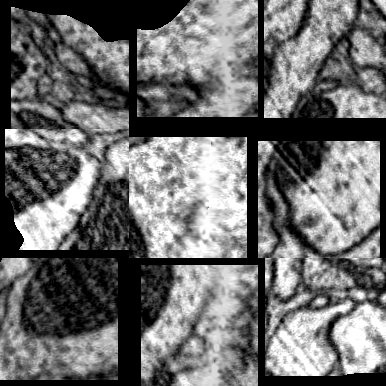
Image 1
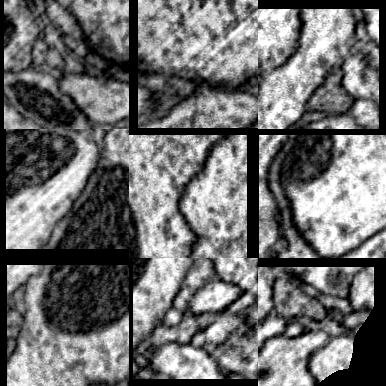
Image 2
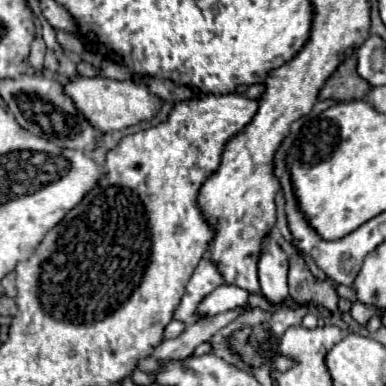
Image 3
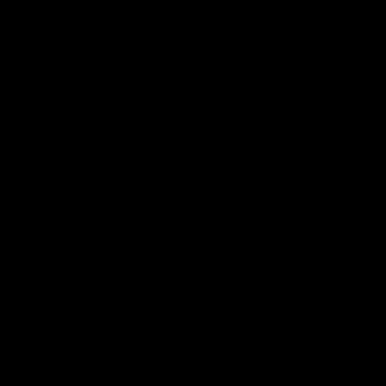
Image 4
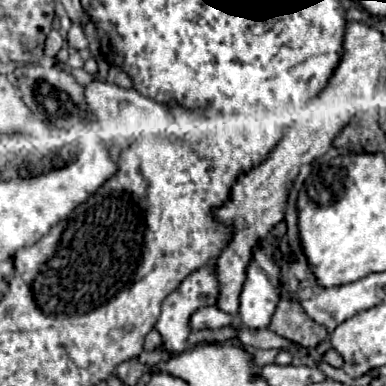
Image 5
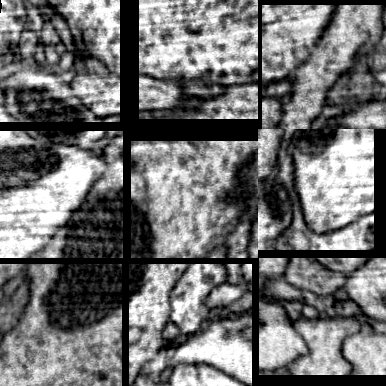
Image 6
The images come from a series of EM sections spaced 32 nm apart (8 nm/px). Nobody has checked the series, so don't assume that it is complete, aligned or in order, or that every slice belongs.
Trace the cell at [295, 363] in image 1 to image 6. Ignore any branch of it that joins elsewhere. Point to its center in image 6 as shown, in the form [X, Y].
[327, 364]

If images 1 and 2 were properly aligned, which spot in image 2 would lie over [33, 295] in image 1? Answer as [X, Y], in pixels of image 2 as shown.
[49, 295]

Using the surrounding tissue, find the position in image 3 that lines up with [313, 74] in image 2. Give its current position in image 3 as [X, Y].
[324, 64]

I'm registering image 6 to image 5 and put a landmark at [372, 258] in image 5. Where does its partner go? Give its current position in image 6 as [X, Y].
[360, 202]

